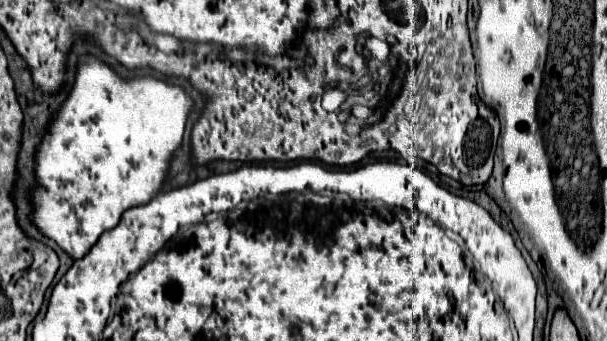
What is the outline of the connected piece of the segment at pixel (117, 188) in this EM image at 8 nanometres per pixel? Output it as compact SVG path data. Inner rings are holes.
M84 56L80 60L80 66L78 66L78 72L76 72L76 84L68 96L68 100L62 104L62 108L58 110L58 114L54 116L54 120L50 122L50 130L46 132L42 144L38 146L38 152L36 152L36 176L38 176L38 190L32 194L32 200L34 200L34 224L40 228L40 222L50 222L48 226L48 236L62 248L66 250L74 260L76 258L82 258L86 256L92 246L98 242L98 238L102 236L102 232L114 228L122 216L124 210L132 208L132 206L138 206L138 204L144 204L148 202L152 196L158 194L160 186L162 186L162 180L168 172L168 164L170 164L170 158L174 154L174 150L182 144L182 134L184 134L184 126L186 126L186 116L192 108L192 100L188 98L188 94L180 88L180 86L174 86L174 84L166 84L166 82L160 82L156 78L136 78L136 80L122 80L114 74L114 70L106 64L102 64L98 58L94 56Z

